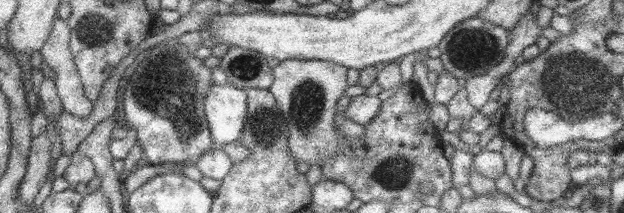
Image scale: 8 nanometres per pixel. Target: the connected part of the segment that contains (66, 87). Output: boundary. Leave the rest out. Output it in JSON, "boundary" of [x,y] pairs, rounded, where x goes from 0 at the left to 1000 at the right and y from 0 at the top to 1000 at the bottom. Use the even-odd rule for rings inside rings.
{"boundary":[[[88,85],[77,183],[66,216],[66,258],[69,258],[69,286],[79,305],[79,315],[88,333],[88,399],[91,446],[96,455],[101,512],[114,540],[130,559],[146,535],[146,507],[151,498],[151,479],[146,465],[136,455],[136,427],[123,343],[123,315],[120,315],[120,286],[117,286],[117,258],[111,230],[112,192],[112,127],[106,94],[98,85]]]}

